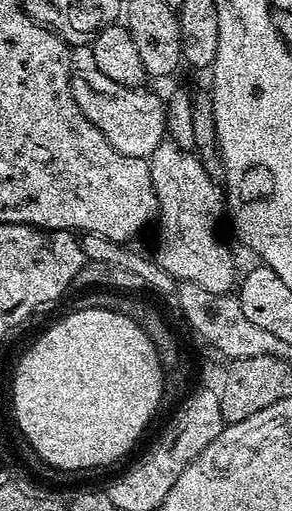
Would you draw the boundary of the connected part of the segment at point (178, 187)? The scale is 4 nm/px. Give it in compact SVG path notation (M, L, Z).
M164 140L157 144L149 159L149 176L153 176L159 205L159 239L155 242L153 258L179 282L192 282L205 288L205 292L225 294L237 282L235 258L219 239L219 221L225 218L225 194L220 183L209 178L199 157L187 150L171 140Z

